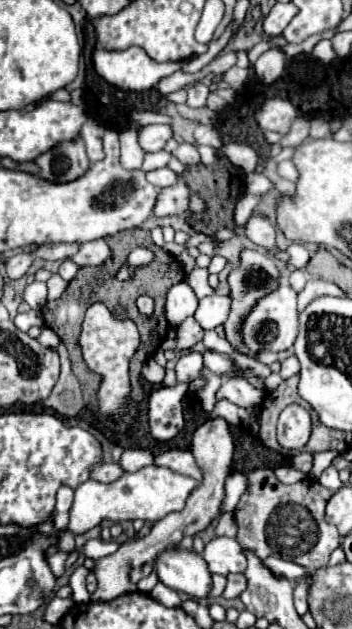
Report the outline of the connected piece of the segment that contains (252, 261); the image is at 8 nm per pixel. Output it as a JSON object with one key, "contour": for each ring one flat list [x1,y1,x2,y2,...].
{"contour":[[243,251,241,253,241,263,231,271,229,275,229,285,231,285,231,313,229,313,229,319,225,321,225,333,227,333,227,341,237,347,239,351,243,353,249,353,247,347,243,345,241,341,241,323,245,319,245,315,249,313,249,309,255,305,255,301,263,295,267,295,269,291,273,291,279,283,279,269,275,267,275,263,267,257,267,255,261,255,259,251]]}

